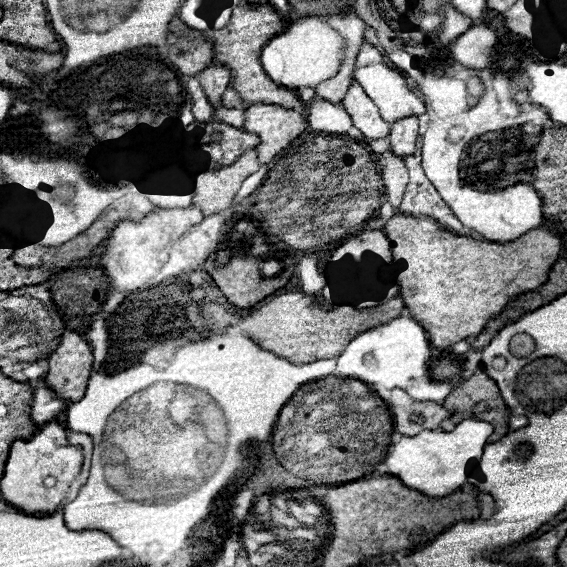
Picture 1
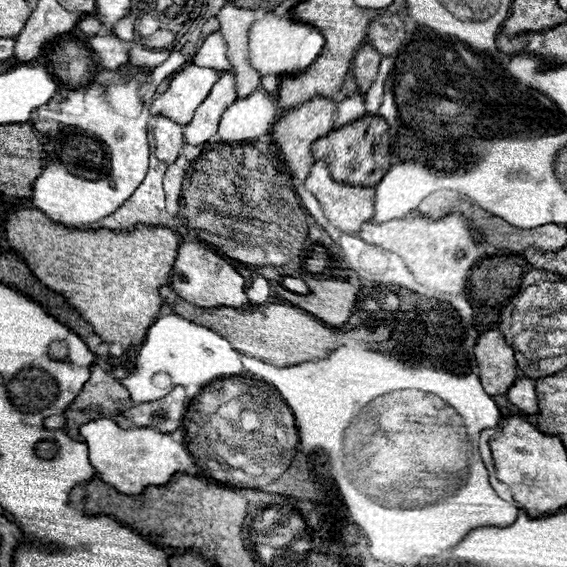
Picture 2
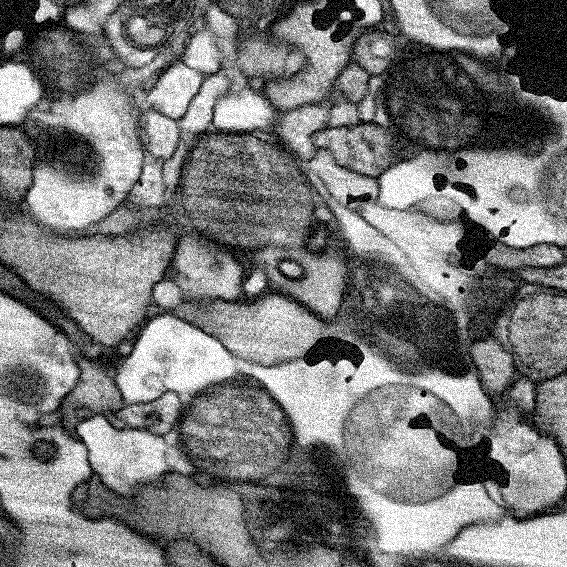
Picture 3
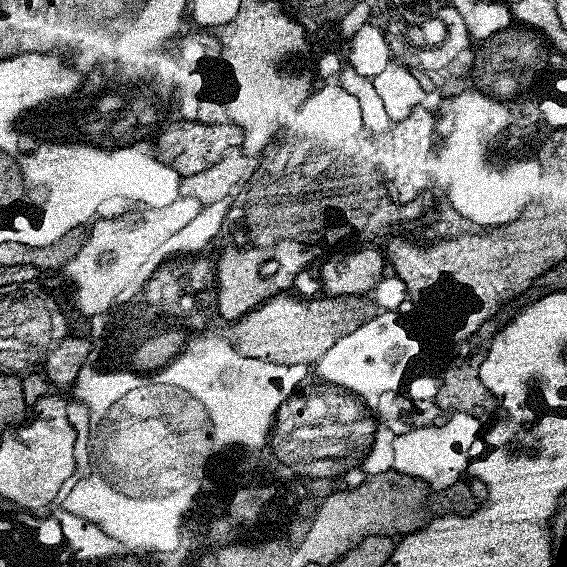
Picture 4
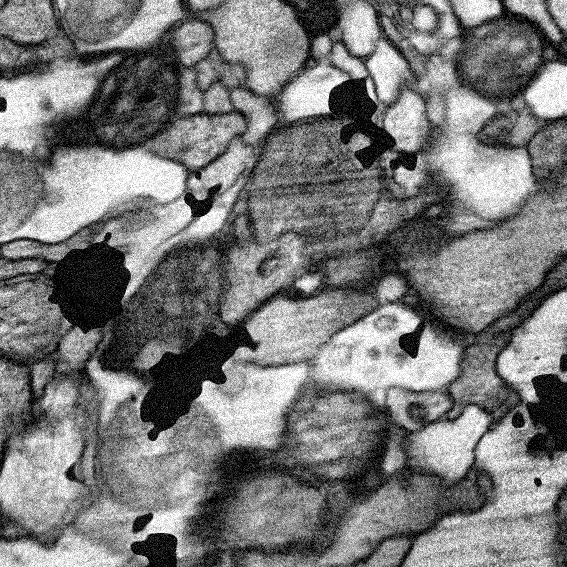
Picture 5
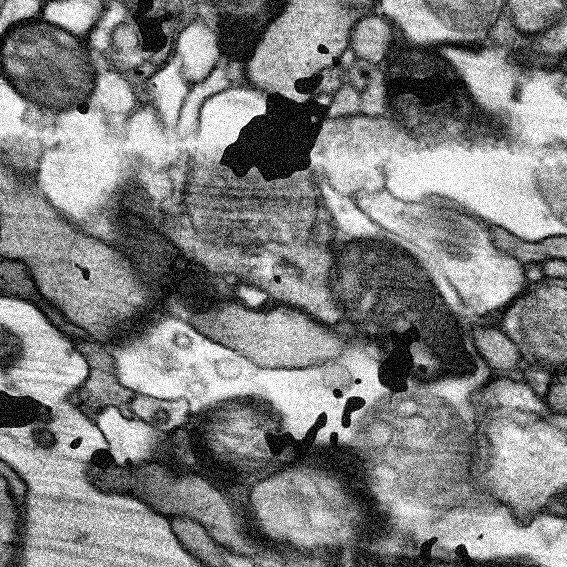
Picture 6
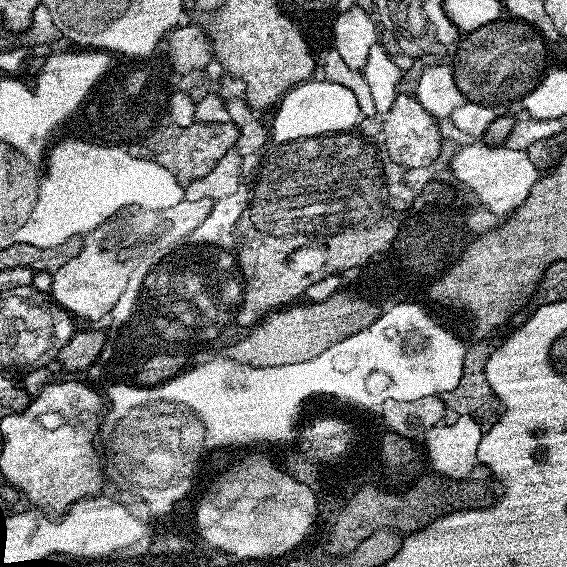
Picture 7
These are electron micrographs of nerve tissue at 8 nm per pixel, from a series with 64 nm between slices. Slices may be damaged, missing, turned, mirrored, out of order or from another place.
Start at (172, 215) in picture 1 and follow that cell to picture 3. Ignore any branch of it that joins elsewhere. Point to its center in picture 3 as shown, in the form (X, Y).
(441, 253)

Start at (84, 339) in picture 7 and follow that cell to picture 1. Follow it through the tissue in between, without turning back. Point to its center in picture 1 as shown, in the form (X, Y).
(68, 369)

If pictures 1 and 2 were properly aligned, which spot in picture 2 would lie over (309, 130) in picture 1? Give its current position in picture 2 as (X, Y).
(260, 139)

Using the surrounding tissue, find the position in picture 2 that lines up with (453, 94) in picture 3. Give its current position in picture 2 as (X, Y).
(453, 81)

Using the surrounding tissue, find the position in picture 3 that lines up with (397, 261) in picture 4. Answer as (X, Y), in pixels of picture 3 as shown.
(162, 263)

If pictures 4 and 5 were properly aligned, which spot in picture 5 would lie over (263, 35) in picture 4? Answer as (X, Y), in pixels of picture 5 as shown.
(255, 17)

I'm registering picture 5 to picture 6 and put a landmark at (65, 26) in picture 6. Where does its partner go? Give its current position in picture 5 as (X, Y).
(480, 18)

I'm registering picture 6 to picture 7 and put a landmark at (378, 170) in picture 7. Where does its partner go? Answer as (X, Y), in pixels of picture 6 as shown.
(192, 177)

